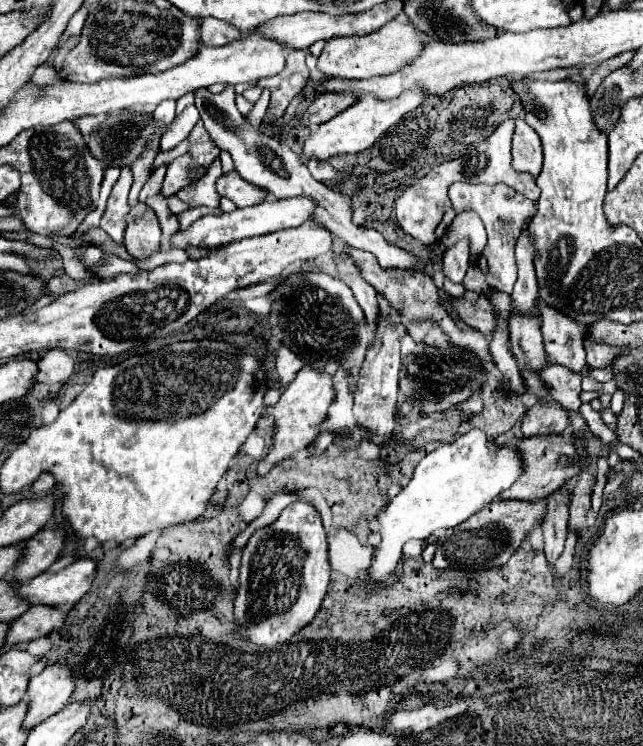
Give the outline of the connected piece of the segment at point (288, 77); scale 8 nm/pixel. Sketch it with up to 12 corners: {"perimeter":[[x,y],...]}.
{"perimeter":[[293,50],[283,74],[257,86],[271,90],[267,118],[279,120],[307,86],[305,50]]}

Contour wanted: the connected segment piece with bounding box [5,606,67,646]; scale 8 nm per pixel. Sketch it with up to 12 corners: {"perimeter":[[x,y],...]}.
{"perimeter":[[45,606],[11,622],[5,644],[29,642],[61,628],[67,610]]}

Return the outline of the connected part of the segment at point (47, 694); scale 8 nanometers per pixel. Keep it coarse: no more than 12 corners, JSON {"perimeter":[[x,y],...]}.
{"perimeter":[[67,664],[47,666],[29,680],[31,730],[59,712],[73,694]]}

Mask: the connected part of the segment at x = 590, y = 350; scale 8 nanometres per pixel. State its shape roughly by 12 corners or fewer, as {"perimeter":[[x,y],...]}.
{"perimeter":[[585,338],[587,364],[605,368],[619,354],[615,346]]}

